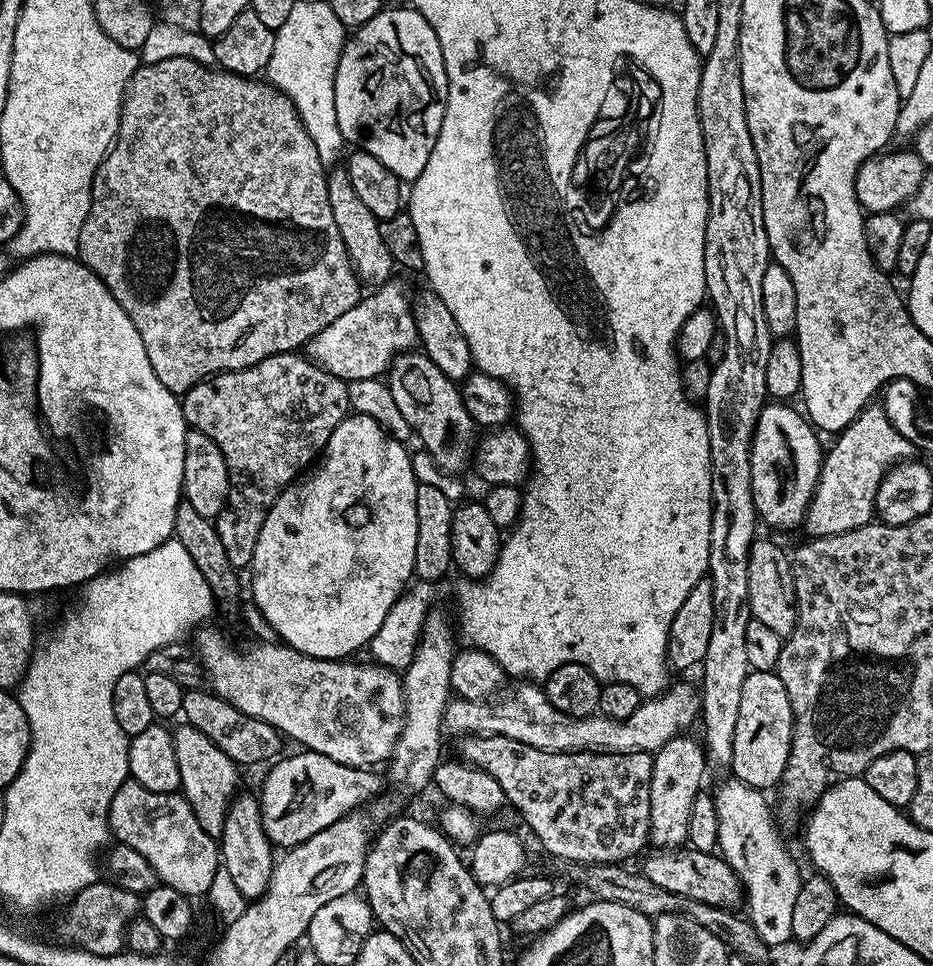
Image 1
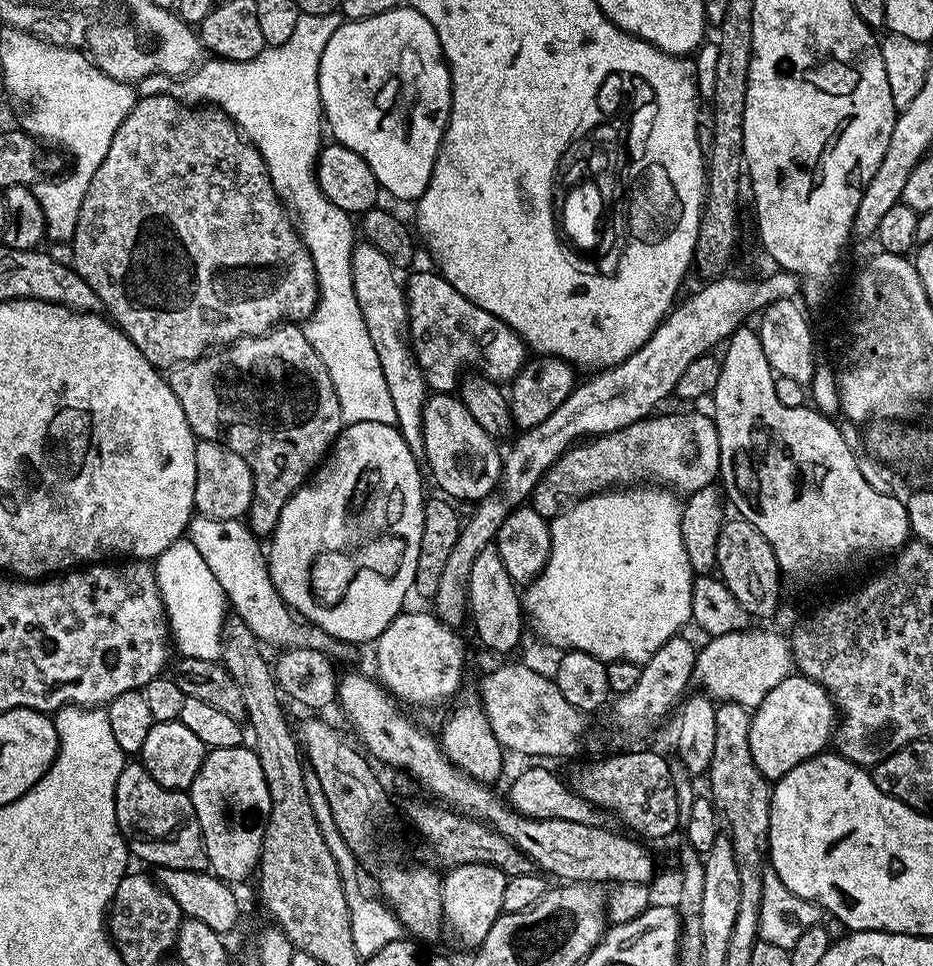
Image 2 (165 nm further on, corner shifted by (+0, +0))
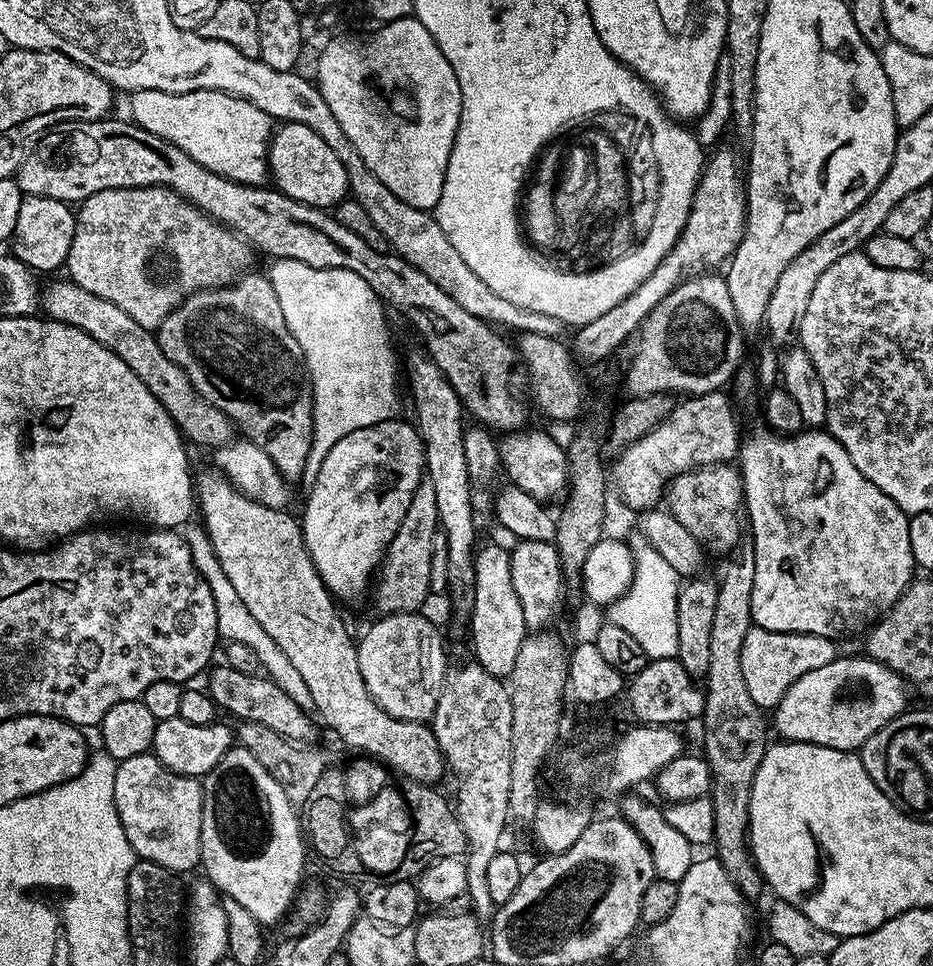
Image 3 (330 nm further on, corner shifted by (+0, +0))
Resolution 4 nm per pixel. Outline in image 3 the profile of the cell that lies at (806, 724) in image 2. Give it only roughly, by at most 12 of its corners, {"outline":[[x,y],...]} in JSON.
{"outline":[[860,656],[810,670],[774,709],[781,741],[859,750],[909,707]]}

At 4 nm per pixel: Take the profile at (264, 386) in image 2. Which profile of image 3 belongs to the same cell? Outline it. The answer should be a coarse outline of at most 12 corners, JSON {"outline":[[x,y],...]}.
{"outline":[[267,275],[186,297],[154,335],[285,480],[312,389]]}

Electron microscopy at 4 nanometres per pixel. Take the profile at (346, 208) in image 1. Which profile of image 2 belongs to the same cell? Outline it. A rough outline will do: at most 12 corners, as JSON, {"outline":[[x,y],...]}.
{"outline":[[360,242],[352,281],[396,429],[424,455],[430,389],[408,339],[398,269]]}

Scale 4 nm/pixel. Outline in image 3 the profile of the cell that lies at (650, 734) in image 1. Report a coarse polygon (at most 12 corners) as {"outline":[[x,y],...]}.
{"outline":[[753,626],[742,678],[762,710],[836,659],[827,636]]}

